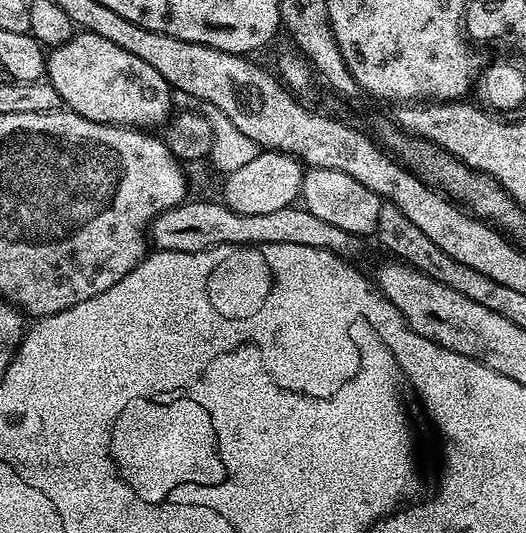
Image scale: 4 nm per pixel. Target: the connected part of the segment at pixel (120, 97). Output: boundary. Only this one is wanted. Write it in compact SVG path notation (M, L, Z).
M81 30L70 41L47 52L46 79L58 89L58 97L67 110L90 121L156 129L152 127L167 124L174 111L174 90L153 65L90 31Z

